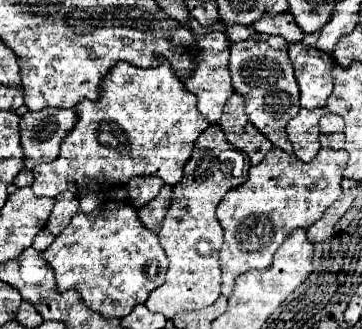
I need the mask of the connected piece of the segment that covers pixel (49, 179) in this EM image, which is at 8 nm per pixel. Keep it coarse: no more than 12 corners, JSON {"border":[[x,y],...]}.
{"border":[[159,58],[79,102],[35,196],[175,186],[209,126]]}

